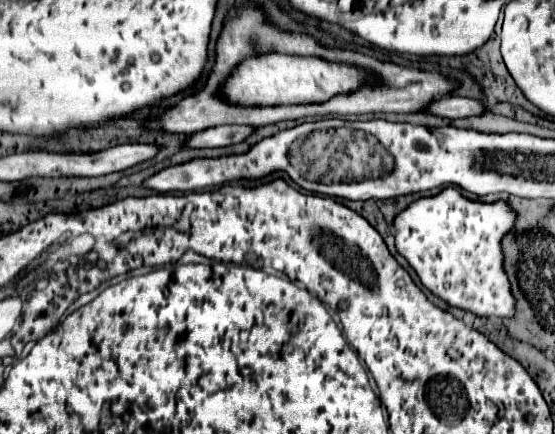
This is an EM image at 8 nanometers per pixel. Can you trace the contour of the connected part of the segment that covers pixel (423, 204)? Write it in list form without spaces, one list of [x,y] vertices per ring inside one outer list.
[[[447,187],[451,191],[441,191],[435,197],[423,197],[411,203],[405,211],[401,211],[395,217],[393,227],[397,229],[395,233],[395,243],[397,251],[409,261],[409,265],[417,271],[421,283],[447,301],[449,305],[455,305],[459,309],[471,311],[475,315],[485,315],[485,317],[513,317],[515,313],[515,299],[509,289],[509,279],[503,271],[503,255],[501,255],[501,237],[513,229],[515,225],[515,211],[507,207],[507,203],[477,203],[477,201],[467,201],[465,205],[457,205],[455,197],[459,197],[453,187]]]

